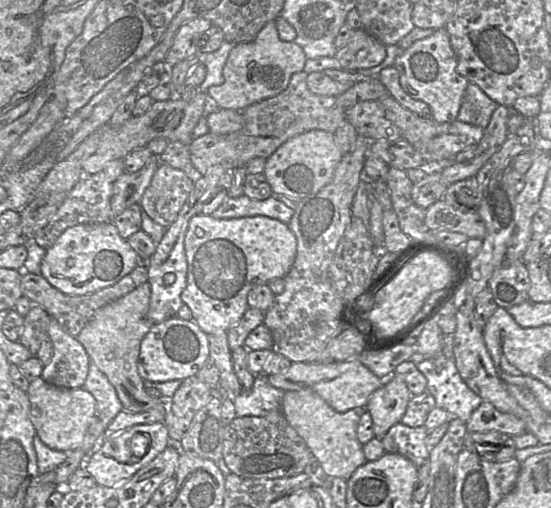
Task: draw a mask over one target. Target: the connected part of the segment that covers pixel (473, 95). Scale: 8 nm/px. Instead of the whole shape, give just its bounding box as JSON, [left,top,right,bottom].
[457,82,498,129]

